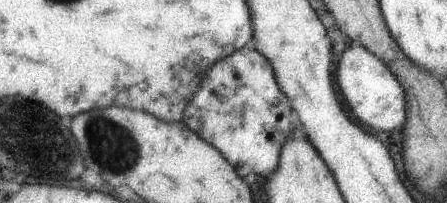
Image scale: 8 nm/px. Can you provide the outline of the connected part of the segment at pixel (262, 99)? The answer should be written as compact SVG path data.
M248 47L235 51L232 57L222 59L216 63L202 79L198 93L186 107L183 122L192 131L197 132L208 143L217 147L235 168L238 175L246 177L248 173L255 173L268 179L278 169L281 162L282 148L291 136L302 128L300 116L296 113L293 103L278 85L277 75L273 63L257 49Z

